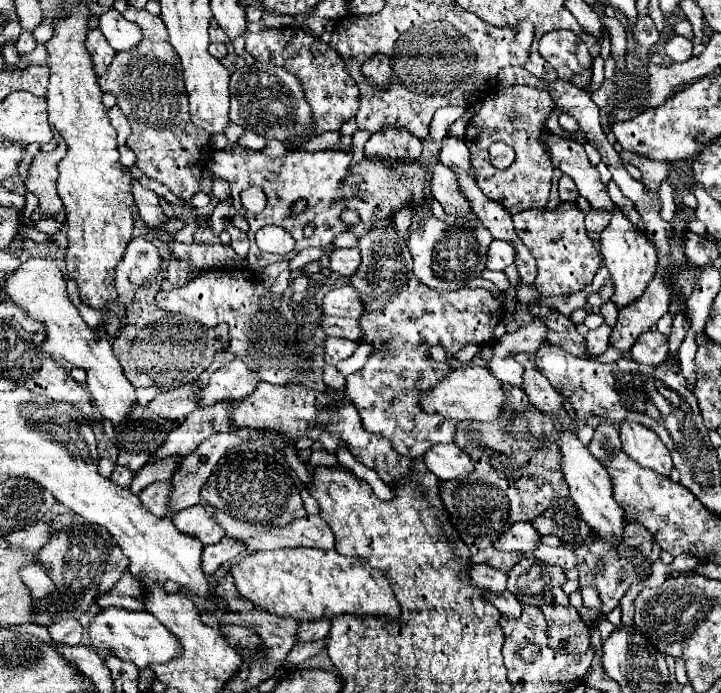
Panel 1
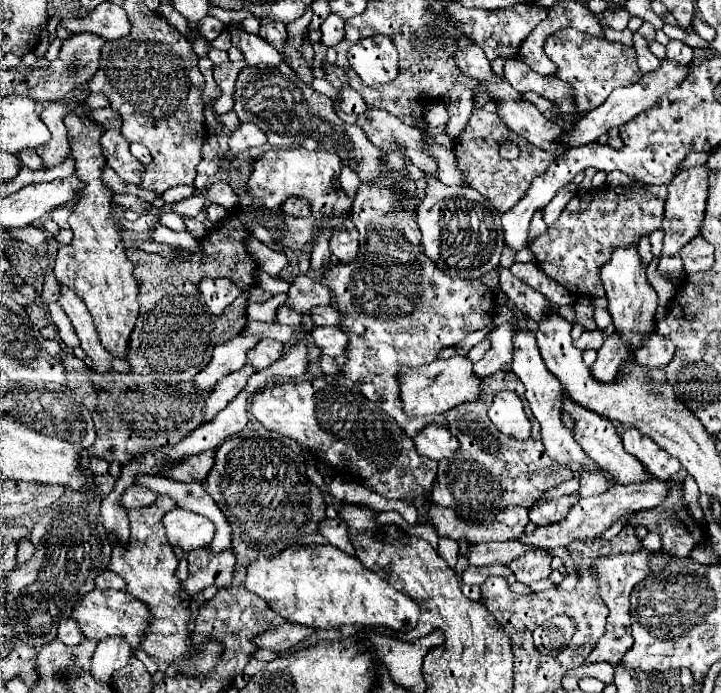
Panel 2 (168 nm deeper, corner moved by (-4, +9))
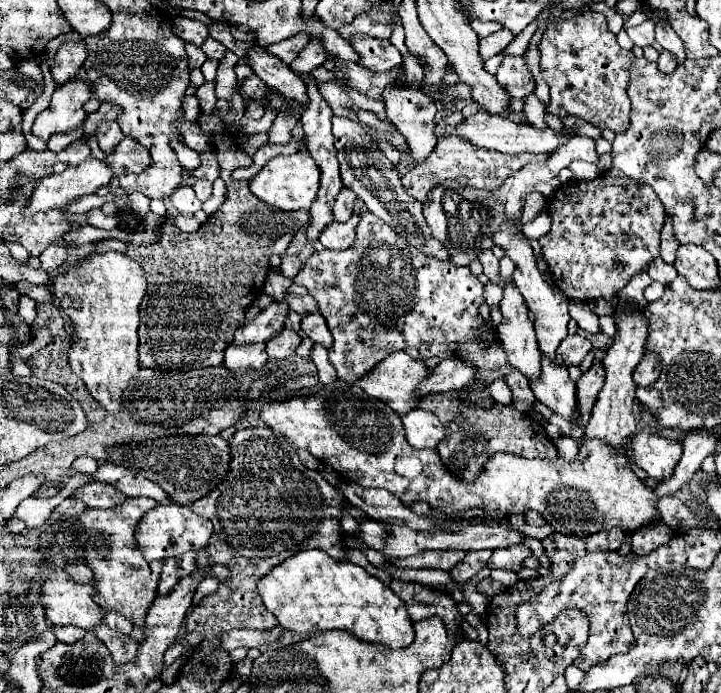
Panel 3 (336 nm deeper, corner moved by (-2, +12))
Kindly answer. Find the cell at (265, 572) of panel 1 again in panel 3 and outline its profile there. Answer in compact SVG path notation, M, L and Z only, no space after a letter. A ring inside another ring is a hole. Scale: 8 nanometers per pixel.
M321 550L297 552L295 556L275 566L267 576L263 576L257 582L257 588L265 602L265 608L277 618L279 626L291 632L315 634L315 632L327 632L327 630L349 630L355 638L363 642L383 644L393 650L409 646L415 636L405 602L389 586L385 586L379 578L371 576L361 566L351 564L351 562L337 562Z

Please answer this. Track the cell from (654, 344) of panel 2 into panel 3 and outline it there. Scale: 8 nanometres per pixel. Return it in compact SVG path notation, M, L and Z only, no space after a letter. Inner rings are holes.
M645 354L643 360L637 364L635 372L633 372L633 380L639 388L647 388L649 384L655 384L657 376L659 376L661 368L659 368L659 360L653 354Z

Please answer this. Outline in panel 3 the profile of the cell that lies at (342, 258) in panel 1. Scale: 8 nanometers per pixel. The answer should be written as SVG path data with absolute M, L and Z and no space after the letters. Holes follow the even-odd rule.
M353 214L347 222L339 224L339 222L329 222L323 232L319 234L319 242L327 248L327 250L343 250L349 248L355 240L355 226L359 222L359 216Z

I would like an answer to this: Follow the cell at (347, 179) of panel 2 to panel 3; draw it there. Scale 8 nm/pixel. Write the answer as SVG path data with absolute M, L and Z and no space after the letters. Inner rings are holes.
M341 190L339 192L337 202L335 202L335 208L333 208L333 216L335 216L337 222L345 222L353 214L355 200L357 200L357 194L355 192L351 192L351 190Z

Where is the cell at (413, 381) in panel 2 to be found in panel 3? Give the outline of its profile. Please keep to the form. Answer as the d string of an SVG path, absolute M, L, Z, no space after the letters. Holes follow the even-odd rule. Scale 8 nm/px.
M399 350L399 352L393 352L391 356L387 356L385 360L381 360L377 364L377 368L373 368L373 372L369 372L369 376L357 380L355 386L361 388L365 394L373 396L375 400L385 402L393 412L397 412L399 416L403 416L409 410L413 410L413 408L419 406L419 398L415 398L415 386L419 382L423 382L427 378L427 374L429 374L429 368L423 362L413 360L409 354L405 354L403 350Z

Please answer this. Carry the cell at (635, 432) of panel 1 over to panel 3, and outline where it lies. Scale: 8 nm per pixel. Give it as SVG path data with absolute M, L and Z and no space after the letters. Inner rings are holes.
M643 430L631 438L631 450L633 450L633 462L641 466L651 478L665 480L665 476L673 476L673 468L677 466L677 460L681 460L681 440L665 440L657 436L651 430Z

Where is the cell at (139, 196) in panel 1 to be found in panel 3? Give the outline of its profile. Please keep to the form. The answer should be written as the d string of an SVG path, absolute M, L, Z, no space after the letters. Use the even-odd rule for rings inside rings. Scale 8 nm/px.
M103 120L103 122L99 122L95 134L97 134L97 140L99 140L99 148L105 154L107 152L111 154L113 148L125 138L125 134L121 132L121 128L119 128L119 124L115 120Z

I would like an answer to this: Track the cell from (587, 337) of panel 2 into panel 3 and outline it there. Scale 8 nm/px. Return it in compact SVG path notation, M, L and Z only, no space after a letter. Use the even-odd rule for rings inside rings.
M573 334L561 342L557 354L561 356L561 360L565 360L565 366L579 366L589 350L591 350L591 342L579 334Z

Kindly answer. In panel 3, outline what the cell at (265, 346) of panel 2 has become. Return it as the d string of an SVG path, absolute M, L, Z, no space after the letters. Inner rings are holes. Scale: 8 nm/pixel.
M285 328L283 332L279 332L275 338L271 338L267 342L267 354L271 358L287 358L291 354L295 354L295 348L299 346L301 336L289 328Z

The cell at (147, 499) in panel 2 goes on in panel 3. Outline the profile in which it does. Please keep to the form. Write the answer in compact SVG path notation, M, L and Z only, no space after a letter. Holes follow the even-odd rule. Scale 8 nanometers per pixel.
M85 484L81 488L77 488L75 492L71 492L73 500L83 502L87 508L115 508L119 506L123 500L127 500L123 494L119 494L113 486L109 484Z

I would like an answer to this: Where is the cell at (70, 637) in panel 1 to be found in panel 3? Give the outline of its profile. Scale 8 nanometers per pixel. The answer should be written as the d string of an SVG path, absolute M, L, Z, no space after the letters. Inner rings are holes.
M53 626L53 632L57 640L63 644L73 644L87 634L83 628L77 628L77 626Z

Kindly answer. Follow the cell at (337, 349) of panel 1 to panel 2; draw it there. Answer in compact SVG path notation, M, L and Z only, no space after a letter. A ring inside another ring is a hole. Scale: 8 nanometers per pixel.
M313 327L311 339L323 355L339 357L347 351L347 333L339 327Z

